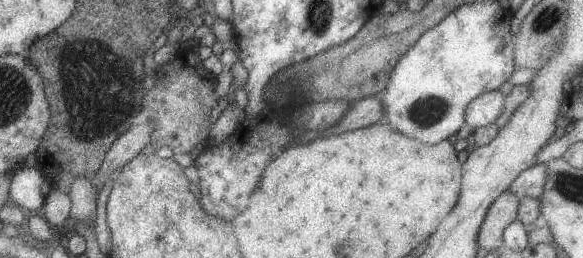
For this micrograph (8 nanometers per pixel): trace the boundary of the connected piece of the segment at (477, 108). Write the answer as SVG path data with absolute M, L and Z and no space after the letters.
M489 91L474 98L466 110L466 122L473 128L492 125L504 109L505 96L500 91Z

